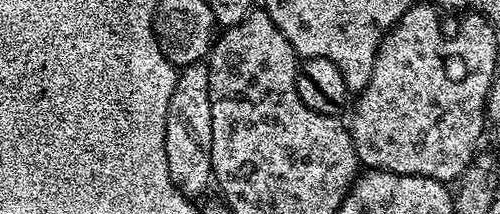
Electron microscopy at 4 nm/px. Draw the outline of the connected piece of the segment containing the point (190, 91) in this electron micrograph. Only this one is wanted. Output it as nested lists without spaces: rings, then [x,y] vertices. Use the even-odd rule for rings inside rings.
[[[205,60],[183,68],[176,79],[176,87],[172,87],[172,99],[168,99],[168,115],[166,116],[166,130],[164,131],[164,151],[168,159],[168,171],[172,183],[187,197],[197,198],[197,193],[206,189],[206,184],[211,184],[212,170],[210,156],[212,155],[212,103],[208,91],[209,64]]]

